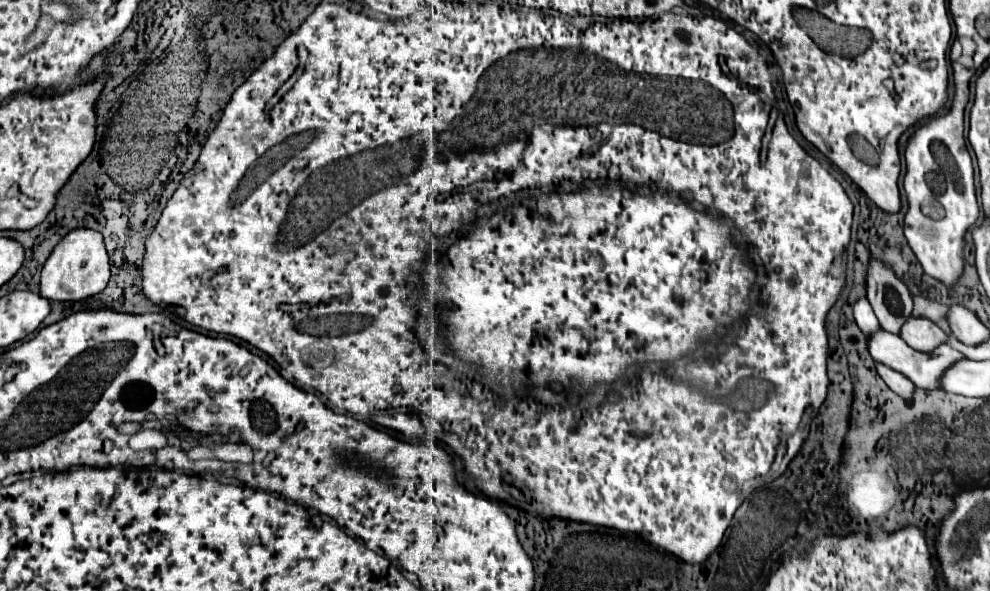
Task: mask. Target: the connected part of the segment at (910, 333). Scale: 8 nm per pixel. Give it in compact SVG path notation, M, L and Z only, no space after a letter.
M906 318L904 326L900 328L900 338L910 346L920 352L930 352L942 342L948 340L948 334L944 334L934 322L928 318Z

